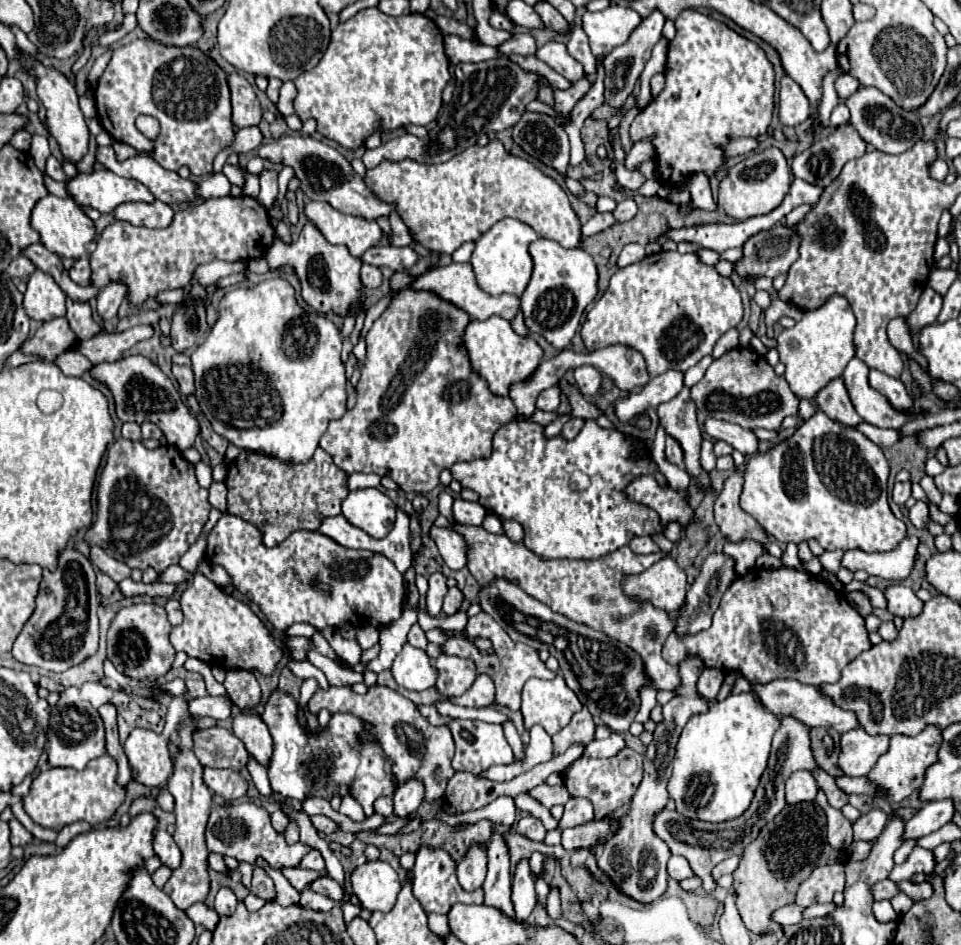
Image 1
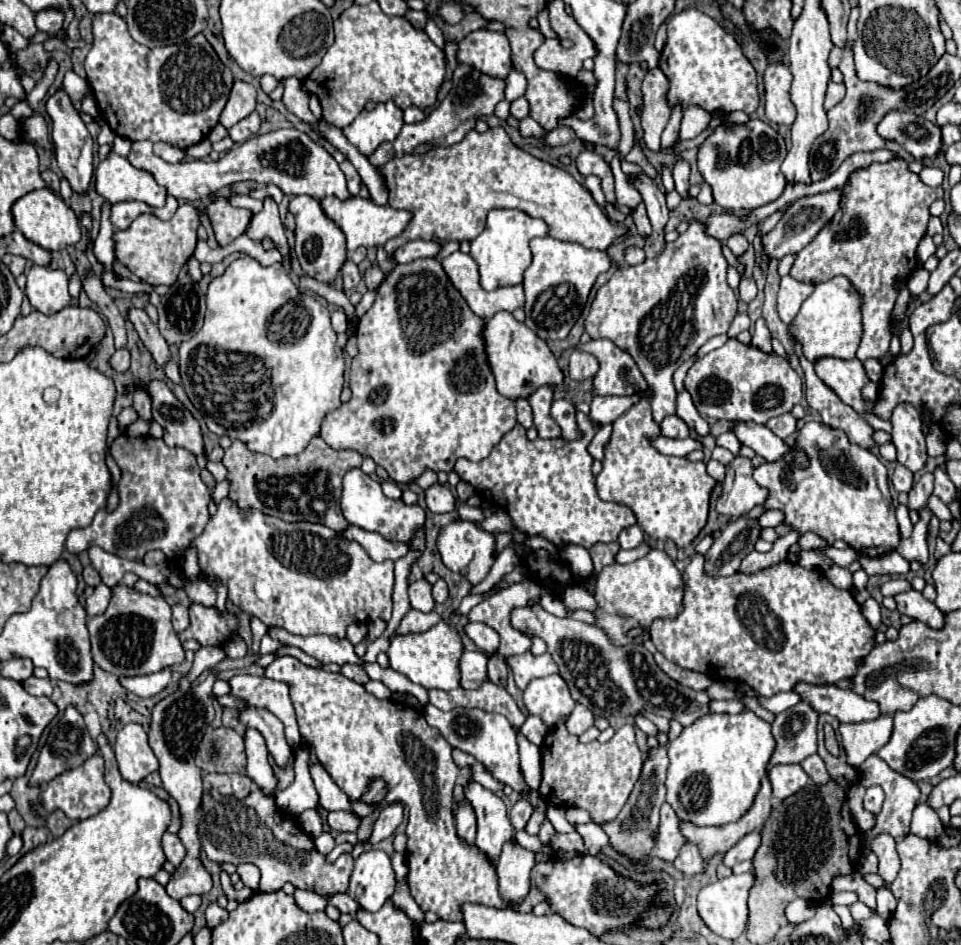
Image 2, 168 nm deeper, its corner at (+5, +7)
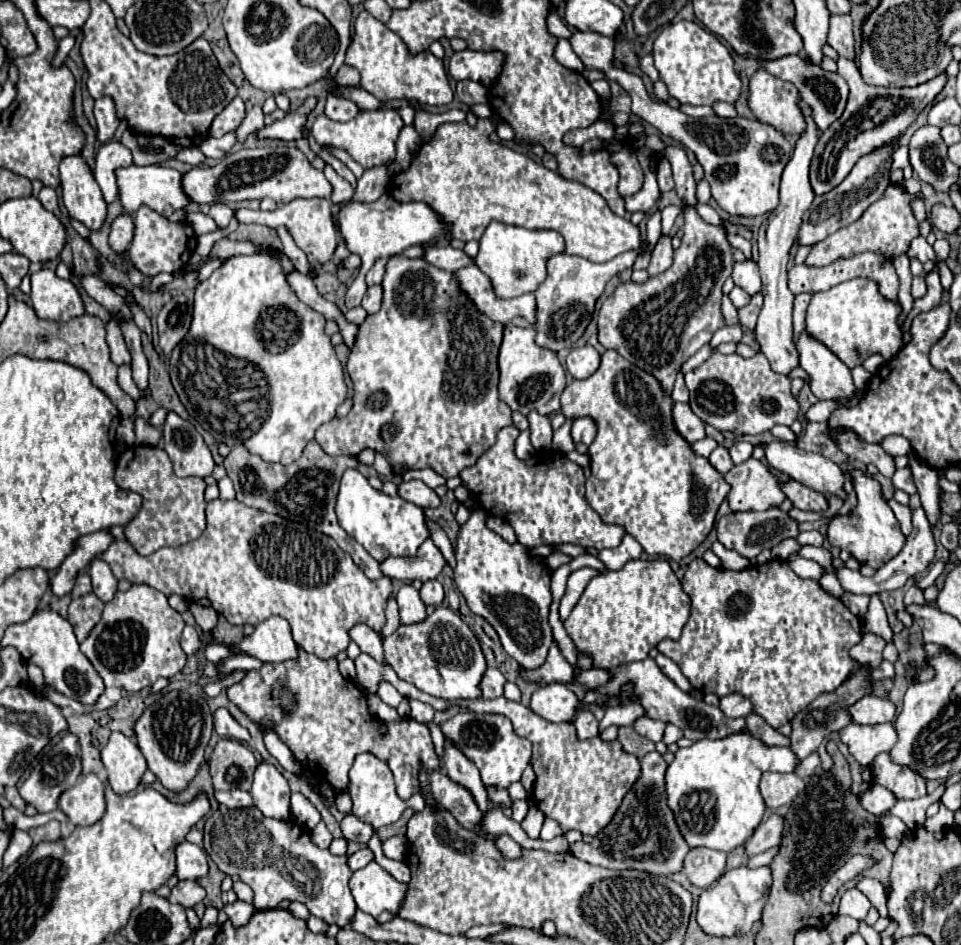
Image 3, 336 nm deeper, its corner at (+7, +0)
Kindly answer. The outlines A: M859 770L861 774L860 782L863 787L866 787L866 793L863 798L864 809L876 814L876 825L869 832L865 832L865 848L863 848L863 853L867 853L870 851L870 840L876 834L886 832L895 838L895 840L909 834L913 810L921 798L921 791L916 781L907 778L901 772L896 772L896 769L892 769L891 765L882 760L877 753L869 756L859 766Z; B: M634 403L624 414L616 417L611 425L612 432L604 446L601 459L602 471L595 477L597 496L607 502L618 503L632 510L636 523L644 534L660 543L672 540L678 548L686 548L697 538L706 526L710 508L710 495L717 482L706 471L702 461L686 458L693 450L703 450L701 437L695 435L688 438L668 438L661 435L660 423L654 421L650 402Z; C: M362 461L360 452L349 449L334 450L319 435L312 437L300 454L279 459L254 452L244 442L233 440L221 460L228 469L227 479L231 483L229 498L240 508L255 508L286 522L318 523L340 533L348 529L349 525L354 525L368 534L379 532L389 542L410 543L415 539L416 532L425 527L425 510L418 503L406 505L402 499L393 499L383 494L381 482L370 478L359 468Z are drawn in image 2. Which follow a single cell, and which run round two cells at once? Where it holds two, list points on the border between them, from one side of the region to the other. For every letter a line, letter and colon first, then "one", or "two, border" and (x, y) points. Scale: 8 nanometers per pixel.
A: two, border (866, 787), (869, 784), (878, 784), (883, 789), (884, 798), (877, 815)
B: two, border (660, 434), (653, 441), (654, 446), (660, 452), (685, 456)
C: two, border (358, 467), (352, 466), (342, 476), (342, 491), (339, 505), (343, 517), (349, 524)

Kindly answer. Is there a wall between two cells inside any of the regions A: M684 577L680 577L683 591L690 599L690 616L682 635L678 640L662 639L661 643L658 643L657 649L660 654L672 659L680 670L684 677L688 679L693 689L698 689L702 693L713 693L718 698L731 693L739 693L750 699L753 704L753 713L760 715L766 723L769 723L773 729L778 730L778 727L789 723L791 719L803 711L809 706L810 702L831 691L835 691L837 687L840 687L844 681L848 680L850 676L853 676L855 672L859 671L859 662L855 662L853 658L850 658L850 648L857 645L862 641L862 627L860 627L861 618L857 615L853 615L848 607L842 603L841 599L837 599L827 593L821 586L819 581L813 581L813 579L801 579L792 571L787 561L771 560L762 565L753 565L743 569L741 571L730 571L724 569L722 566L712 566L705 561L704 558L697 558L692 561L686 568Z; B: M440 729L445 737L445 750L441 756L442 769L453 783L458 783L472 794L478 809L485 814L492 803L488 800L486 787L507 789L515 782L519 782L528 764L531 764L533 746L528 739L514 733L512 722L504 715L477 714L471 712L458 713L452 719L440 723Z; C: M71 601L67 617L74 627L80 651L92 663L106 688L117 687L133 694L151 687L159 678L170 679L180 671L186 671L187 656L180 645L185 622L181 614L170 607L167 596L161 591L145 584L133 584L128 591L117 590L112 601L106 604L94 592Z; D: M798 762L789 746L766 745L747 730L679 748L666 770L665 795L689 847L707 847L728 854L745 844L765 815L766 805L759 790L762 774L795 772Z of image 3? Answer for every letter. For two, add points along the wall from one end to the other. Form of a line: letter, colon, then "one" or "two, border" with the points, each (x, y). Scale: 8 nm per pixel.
A: one
B: two, border (445, 740), (447, 739), (451, 742), (479, 770), (480, 780), (485, 787)
C: two, border (105, 604), (97, 621), (81, 643)
D: one

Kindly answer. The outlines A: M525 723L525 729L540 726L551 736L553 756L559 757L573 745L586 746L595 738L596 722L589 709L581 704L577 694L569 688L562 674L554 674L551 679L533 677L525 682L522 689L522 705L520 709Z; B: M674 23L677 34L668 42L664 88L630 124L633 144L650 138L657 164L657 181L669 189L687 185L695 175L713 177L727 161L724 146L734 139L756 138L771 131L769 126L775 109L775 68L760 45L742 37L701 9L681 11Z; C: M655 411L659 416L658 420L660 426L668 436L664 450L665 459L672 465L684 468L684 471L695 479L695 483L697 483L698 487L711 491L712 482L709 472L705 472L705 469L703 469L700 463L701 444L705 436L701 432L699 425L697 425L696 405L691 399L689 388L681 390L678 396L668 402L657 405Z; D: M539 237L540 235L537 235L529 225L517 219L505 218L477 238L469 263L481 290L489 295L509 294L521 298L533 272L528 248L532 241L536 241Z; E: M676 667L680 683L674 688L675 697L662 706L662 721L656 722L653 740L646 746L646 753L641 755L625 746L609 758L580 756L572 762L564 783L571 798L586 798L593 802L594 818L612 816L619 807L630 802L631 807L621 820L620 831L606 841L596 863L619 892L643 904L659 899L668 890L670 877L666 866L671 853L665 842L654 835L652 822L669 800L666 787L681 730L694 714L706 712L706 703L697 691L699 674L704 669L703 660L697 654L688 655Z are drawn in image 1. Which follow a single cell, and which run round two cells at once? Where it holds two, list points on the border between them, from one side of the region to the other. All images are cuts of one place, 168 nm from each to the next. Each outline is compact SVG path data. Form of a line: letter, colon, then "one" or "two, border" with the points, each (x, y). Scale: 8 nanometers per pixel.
A: two, border (584, 706), (568, 722), (551, 736)
B: one
C: two, border (668, 436), (680, 446), (684, 467)
D: one
E: two, border (644, 755), (642, 776), (631, 801)

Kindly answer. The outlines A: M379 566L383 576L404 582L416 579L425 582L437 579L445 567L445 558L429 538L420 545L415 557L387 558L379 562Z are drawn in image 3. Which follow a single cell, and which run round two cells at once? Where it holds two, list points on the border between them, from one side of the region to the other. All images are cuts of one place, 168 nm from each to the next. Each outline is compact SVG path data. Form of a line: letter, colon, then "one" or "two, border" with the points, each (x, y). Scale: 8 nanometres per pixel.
A: one

